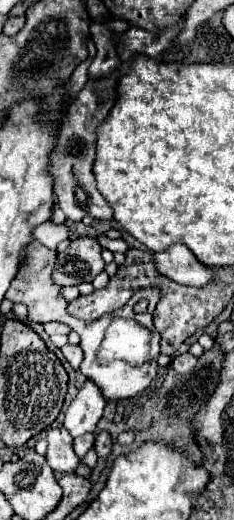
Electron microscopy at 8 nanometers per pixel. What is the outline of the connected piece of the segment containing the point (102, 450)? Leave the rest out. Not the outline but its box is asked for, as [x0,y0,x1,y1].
[96,432,112,458]

